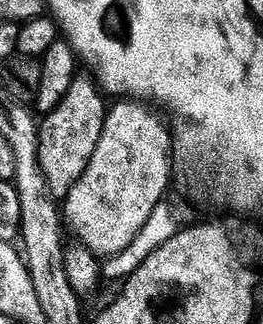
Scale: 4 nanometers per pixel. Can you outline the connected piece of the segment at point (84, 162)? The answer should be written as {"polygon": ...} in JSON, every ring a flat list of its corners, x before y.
{"polygon":[[75,77,72,88,68,88,68,96,64,96,57,108,45,115,46,123,43,121,40,126,40,162,49,191,54,196,69,194,80,176,84,176,92,160,92,152,96,152,96,144,100,144,100,132,104,132,108,102,102,99,92,79,82,77]]}

